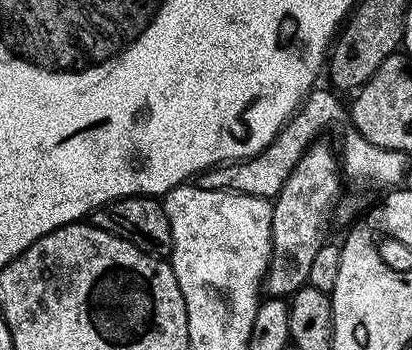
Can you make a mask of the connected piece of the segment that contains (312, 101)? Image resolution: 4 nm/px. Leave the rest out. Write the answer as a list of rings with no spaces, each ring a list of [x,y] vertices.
[[[321,87],[311,89],[307,97],[303,99],[298,112],[291,115],[288,123],[284,123],[284,127],[276,135],[276,139],[272,139],[272,143],[263,153],[258,153],[255,157],[248,157],[245,161],[232,161],[225,165],[216,165],[214,168],[208,169],[205,173],[201,174],[197,178],[196,184],[202,189],[227,189],[228,191],[236,191],[244,195],[256,195],[257,197],[265,197],[267,199],[277,197],[278,192],[284,187],[288,175],[292,175],[296,163],[306,153],[306,148],[319,140],[325,134],[322,132],[329,125],[338,125],[342,121],[342,105],[338,102],[339,94],[331,91],[329,88],[326,89],[321,89]]]

